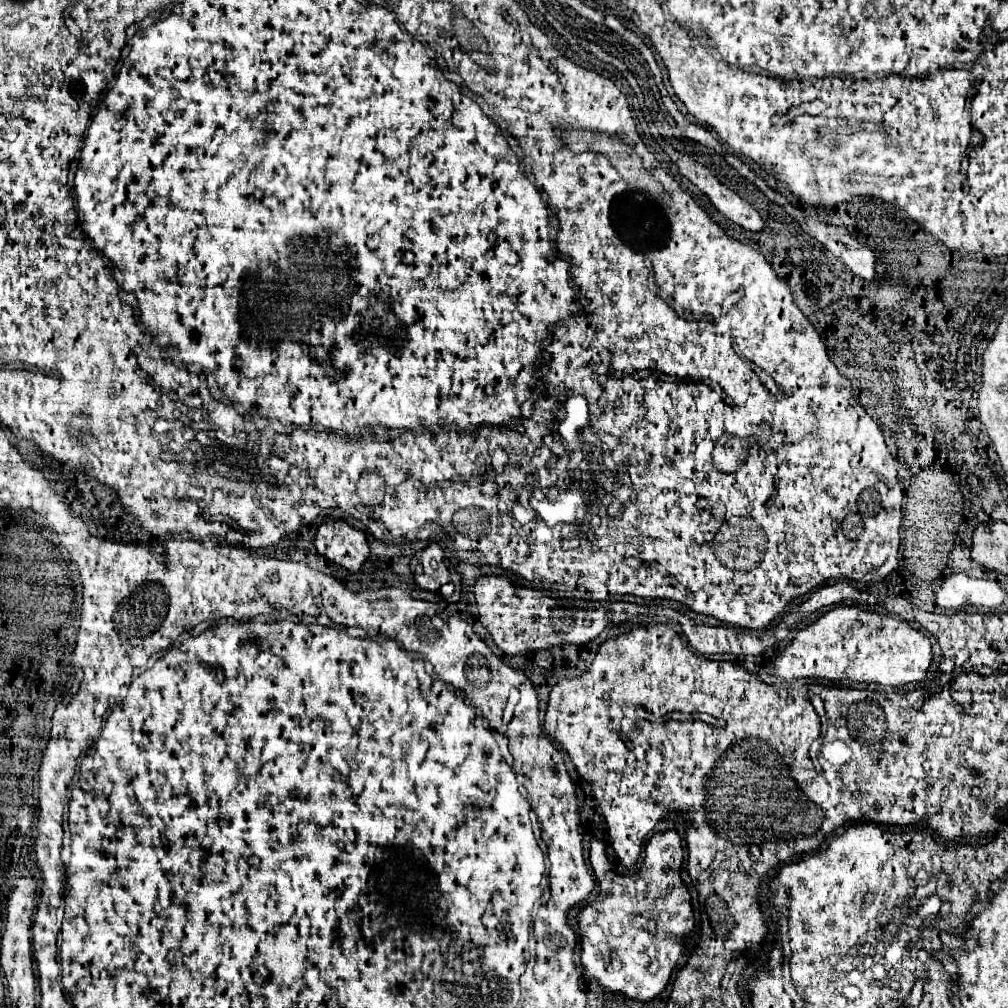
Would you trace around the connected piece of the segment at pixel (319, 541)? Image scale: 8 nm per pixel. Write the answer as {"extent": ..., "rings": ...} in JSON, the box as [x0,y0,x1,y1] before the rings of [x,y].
{"extent":[315,524,369,572],"rings":[[[323,524],[315,538],[317,552],[327,560],[357,572],[369,558],[367,536],[349,524]]]}

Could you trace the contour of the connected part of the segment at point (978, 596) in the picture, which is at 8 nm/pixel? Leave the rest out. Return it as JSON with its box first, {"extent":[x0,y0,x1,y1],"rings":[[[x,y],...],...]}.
{"extent":[935,574,1003,610],"rings":[[[951,574],[941,584],[939,592],[935,604],[943,610],[959,610],[961,606],[997,608],[1003,602],[1003,590],[997,582],[977,580],[967,574]]]}

